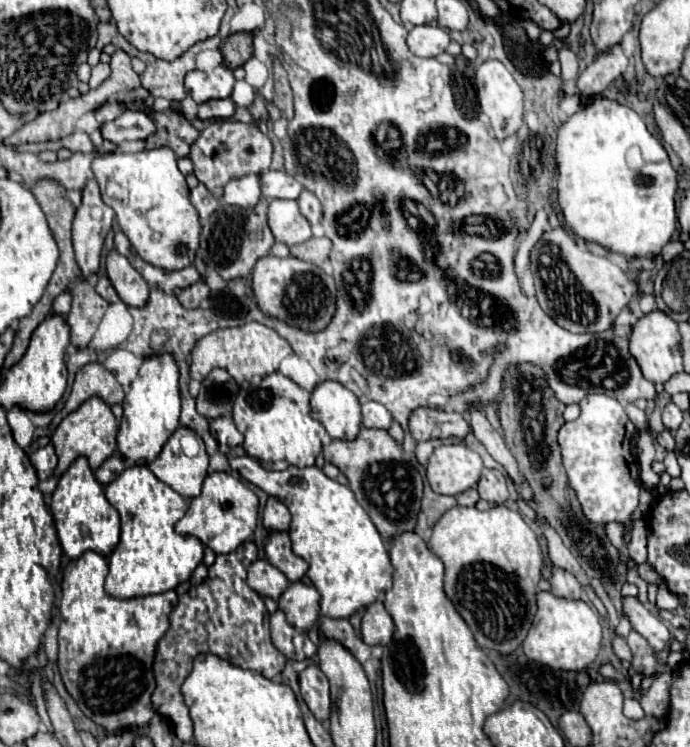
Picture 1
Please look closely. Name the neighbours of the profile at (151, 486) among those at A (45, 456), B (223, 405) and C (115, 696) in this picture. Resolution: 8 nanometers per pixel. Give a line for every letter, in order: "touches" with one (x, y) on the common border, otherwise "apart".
A: apart
B: apart
C: touches (131, 597)

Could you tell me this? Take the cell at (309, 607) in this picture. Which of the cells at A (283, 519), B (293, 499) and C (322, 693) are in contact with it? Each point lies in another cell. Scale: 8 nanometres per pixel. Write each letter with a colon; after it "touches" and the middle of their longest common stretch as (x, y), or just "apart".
A: apart
B: touches (319, 598)
C: apart

